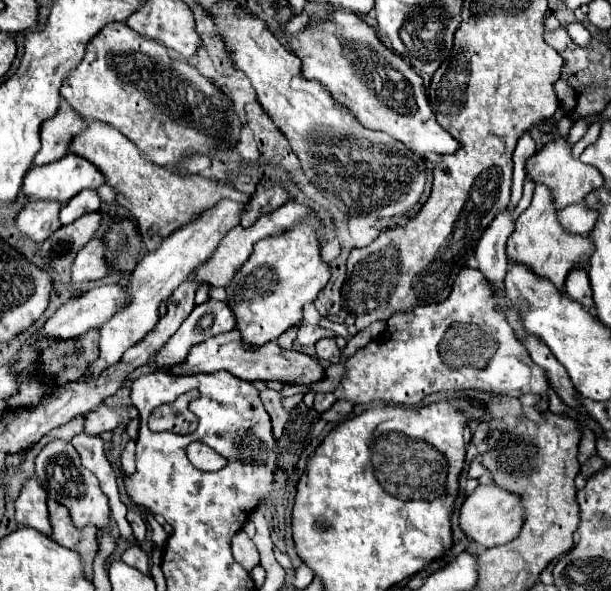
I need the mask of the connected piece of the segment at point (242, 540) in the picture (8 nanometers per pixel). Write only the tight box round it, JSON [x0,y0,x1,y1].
[231,529,259,571]

